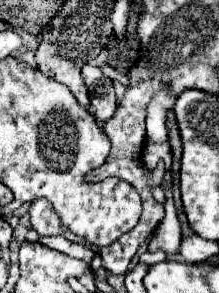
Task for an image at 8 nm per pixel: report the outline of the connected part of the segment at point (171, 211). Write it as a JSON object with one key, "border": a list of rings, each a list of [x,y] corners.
{"border":[[[172,188],[164,190],[167,196],[165,202],[165,218],[161,220],[161,224],[157,226],[153,238],[149,240],[149,252],[157,252],[163,250],[167,256],[179,254],[181,248],[181,234],[179,234],[179,220],[177,220],[177,212],[173,206],[173,191]]]}

